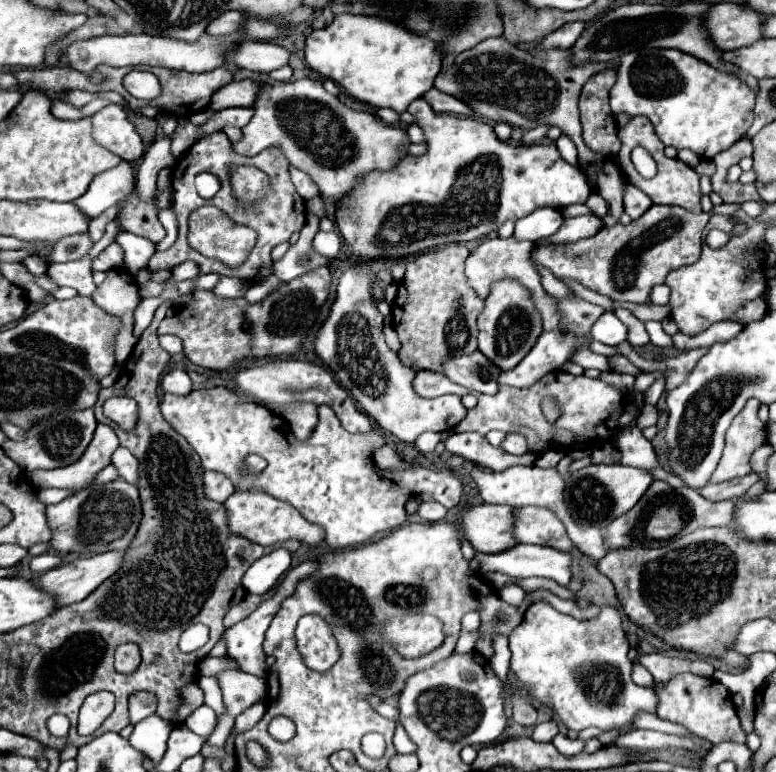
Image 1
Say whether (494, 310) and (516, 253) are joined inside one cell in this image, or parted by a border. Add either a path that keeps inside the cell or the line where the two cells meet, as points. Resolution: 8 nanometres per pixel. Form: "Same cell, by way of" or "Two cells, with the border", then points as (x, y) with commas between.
Two cells, with the border (485, 301), (486, 298), (489, 298), (491, 287), (496, 282), (514, 279), (516, 282), (522, 283), (526, 290), (529, 290), (537, 311)

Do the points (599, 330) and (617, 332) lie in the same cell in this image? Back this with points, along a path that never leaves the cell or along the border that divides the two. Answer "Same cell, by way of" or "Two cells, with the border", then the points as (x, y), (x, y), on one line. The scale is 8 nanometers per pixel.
Same cell, by way of (608, 330)

